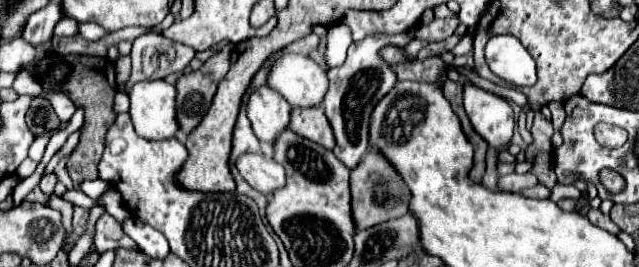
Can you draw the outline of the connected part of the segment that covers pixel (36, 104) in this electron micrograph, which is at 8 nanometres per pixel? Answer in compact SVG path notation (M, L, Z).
M33 98L27 110L27 126L33 136L43 134L45 130L55 130L59 126L59 118L53 112L53 106L45 98Z

